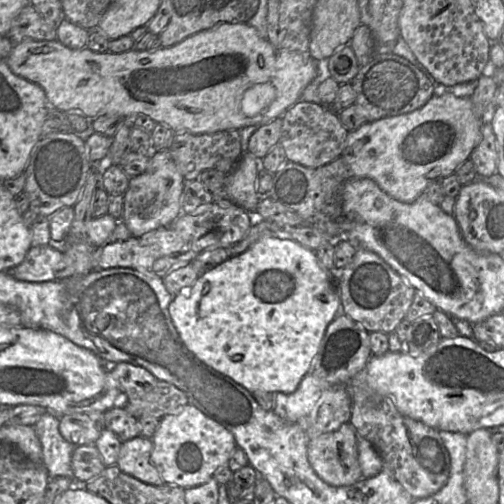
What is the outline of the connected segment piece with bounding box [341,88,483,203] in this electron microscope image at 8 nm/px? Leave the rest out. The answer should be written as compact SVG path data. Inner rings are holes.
M438 88L425 105L412 112L367 122L349 131L341 155L348 164L351 178L369 178L390 197L403 203L413 203L433 180L442 180L453 174L470 158L481 140L482 125L483 121L476 115L470 97L459 97L448 89Z

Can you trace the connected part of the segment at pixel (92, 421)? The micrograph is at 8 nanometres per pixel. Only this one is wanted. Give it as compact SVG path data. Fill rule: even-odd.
M69 414L60 418L59 431L63 438L76 446L95 444L103 429L102 415Z

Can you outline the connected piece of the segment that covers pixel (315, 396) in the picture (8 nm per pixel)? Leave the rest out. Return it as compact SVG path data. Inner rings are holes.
M311 373L305 375L292 394L274 393L273 412L290 423L299 423L305 431L305 420L315 408L321 395L332 388Z

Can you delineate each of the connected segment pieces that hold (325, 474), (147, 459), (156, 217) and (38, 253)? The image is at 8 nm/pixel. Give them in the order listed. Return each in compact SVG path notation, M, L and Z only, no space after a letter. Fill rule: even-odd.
M350 423L308 441L307 455L316 475L333 487L351 486L361 479L357 433Z
M137 436L123 442L120 448L117 466L140 481L160 486L165 484L156 466L151 462L152 439Z
M167 149L152 151L147 170L129 180L124 193L124 208L121 221L131 233L131 237L138 238L153 230L170 226L181 211L181 198L185 179L179 172Z
M48 244L32 246L24 260L9 272L20 281L53 281L75 275L75 262Z

